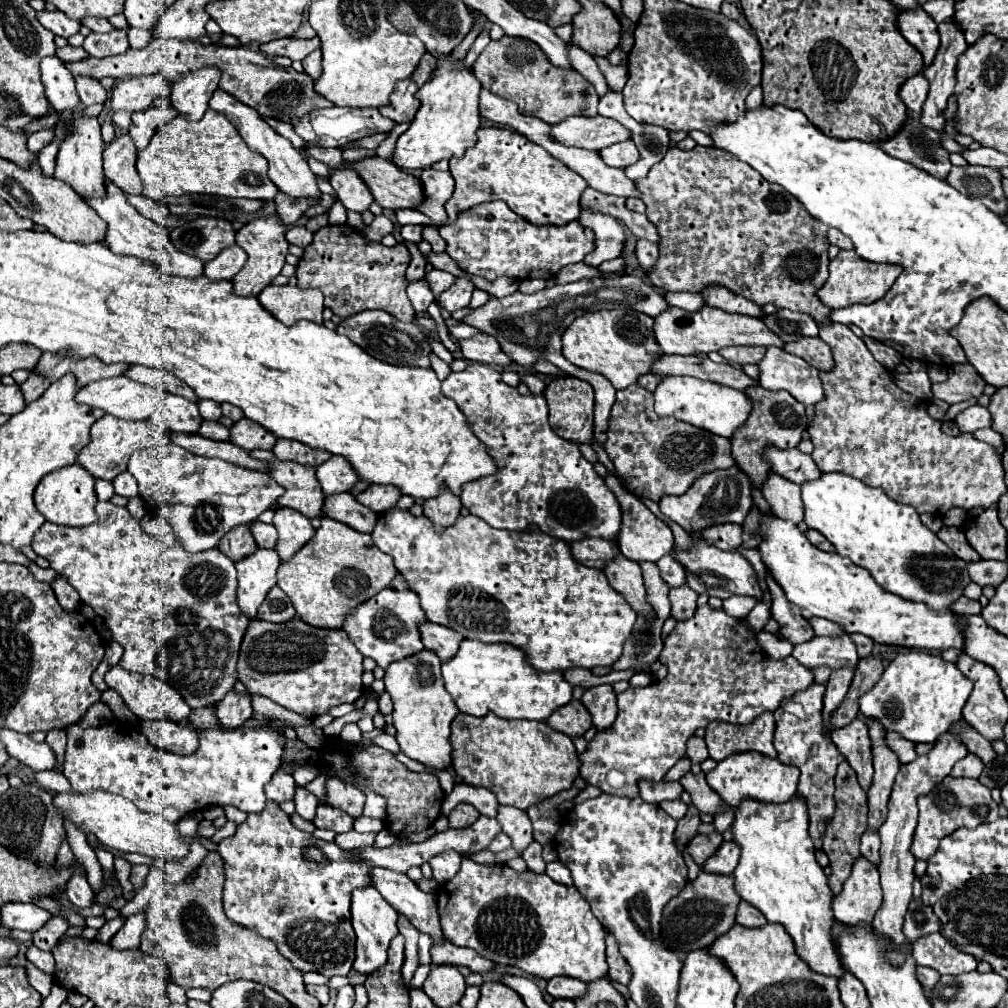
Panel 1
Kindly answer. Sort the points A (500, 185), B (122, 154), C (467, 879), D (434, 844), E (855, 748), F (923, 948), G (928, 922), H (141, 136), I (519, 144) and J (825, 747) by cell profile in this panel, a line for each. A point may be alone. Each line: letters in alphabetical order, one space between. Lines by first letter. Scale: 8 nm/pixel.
A I
B
C
D
E
F
G
H
J

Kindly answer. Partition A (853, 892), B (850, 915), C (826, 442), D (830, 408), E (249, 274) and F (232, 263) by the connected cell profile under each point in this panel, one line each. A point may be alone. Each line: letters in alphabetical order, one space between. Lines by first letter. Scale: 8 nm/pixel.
A B
C D
E
F

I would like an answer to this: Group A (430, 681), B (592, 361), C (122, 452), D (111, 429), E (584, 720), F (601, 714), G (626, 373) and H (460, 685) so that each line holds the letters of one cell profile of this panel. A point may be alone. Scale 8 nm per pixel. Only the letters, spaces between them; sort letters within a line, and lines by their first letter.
A
B G
C D
E
F
H

